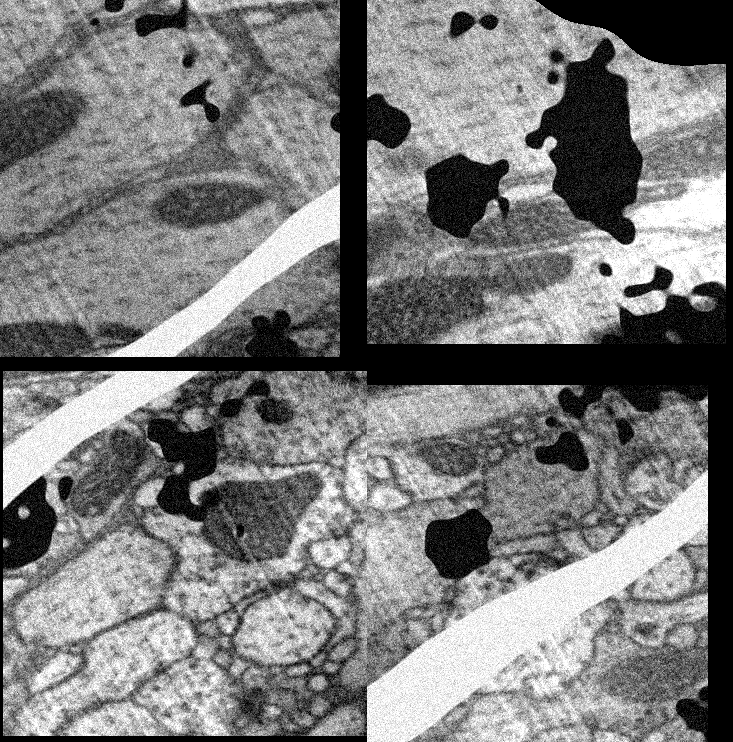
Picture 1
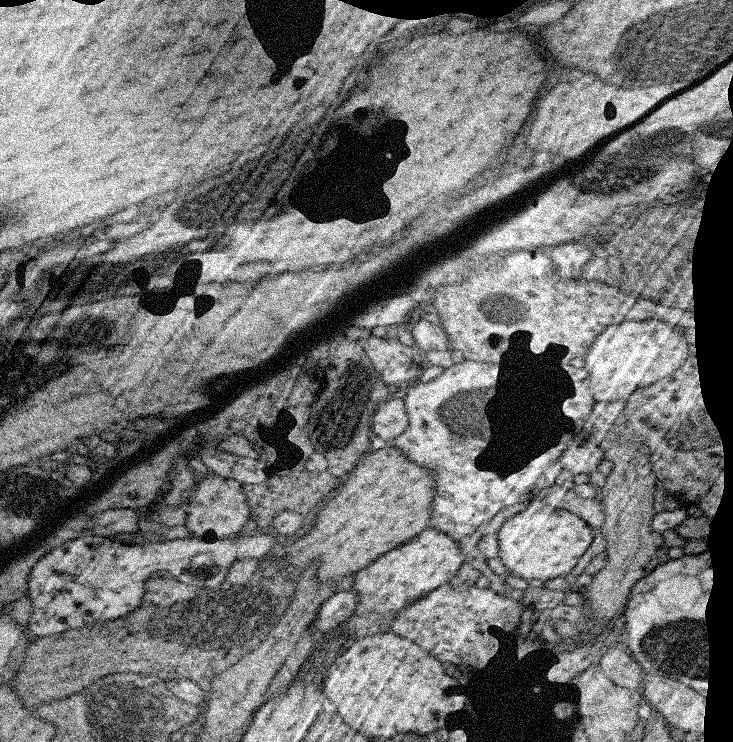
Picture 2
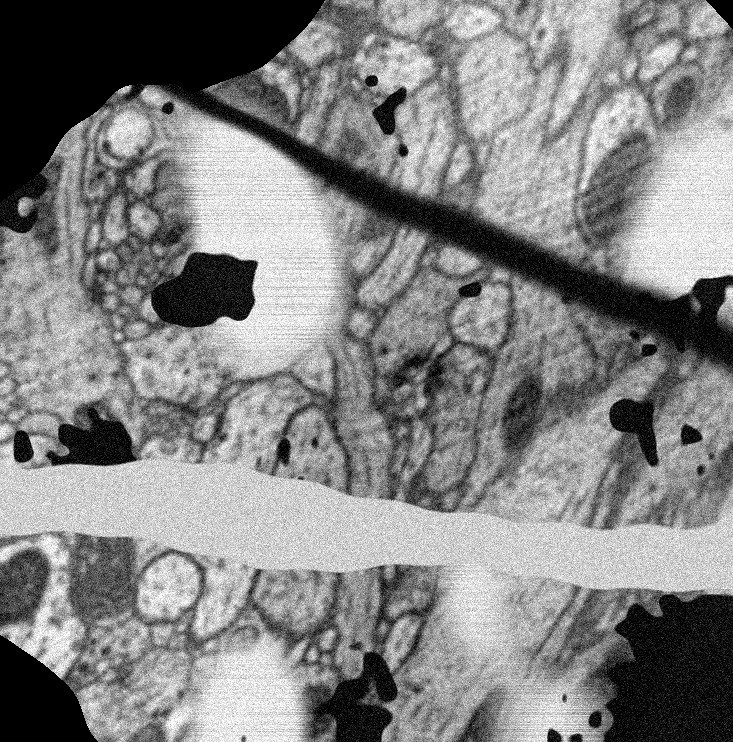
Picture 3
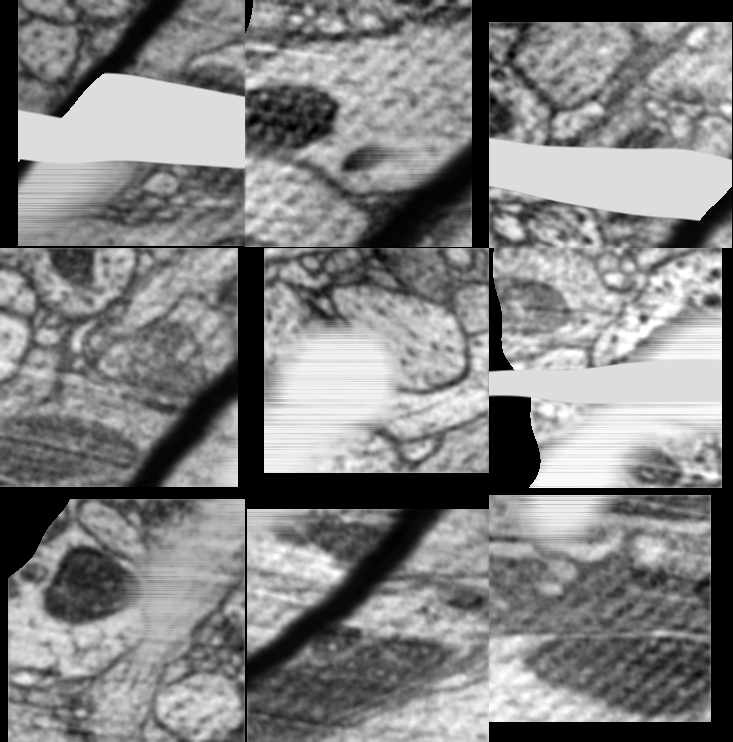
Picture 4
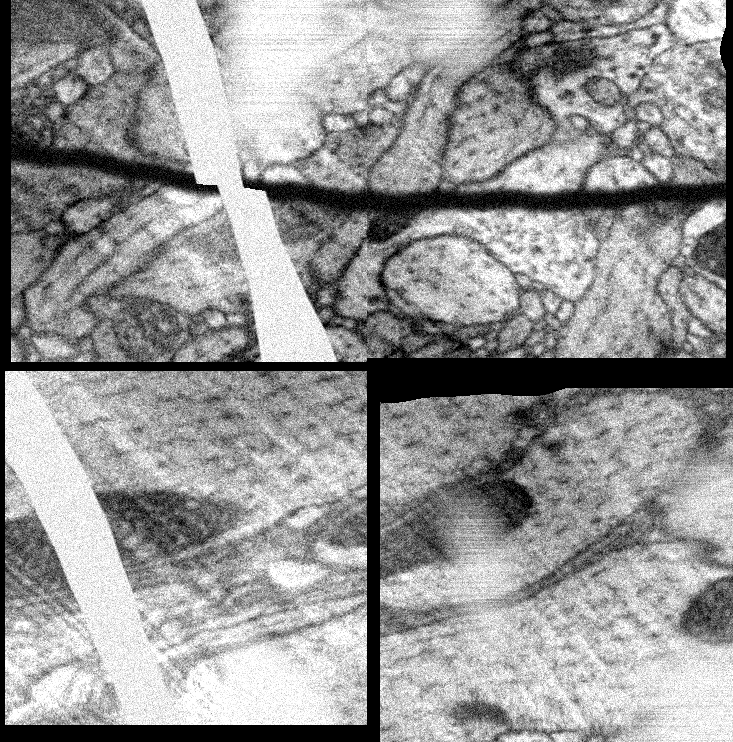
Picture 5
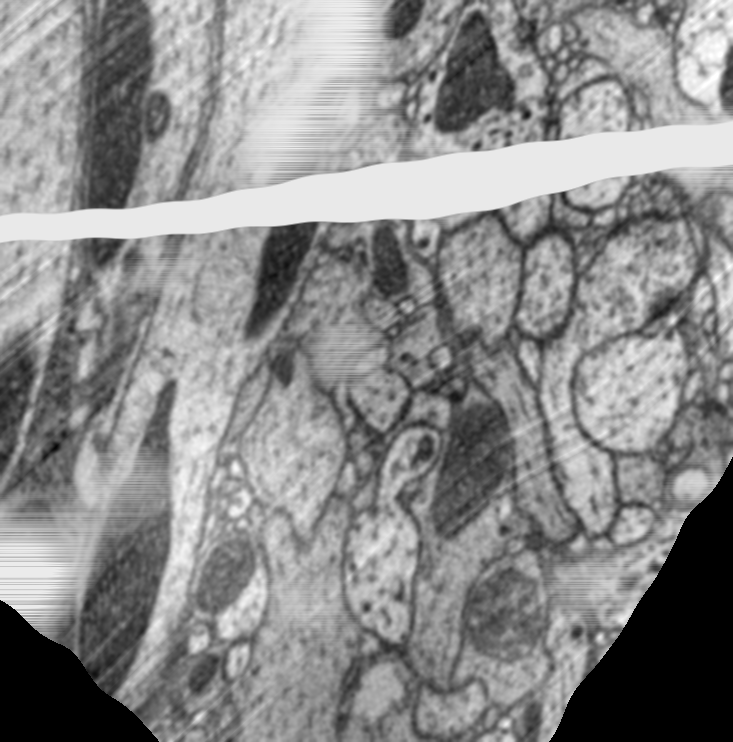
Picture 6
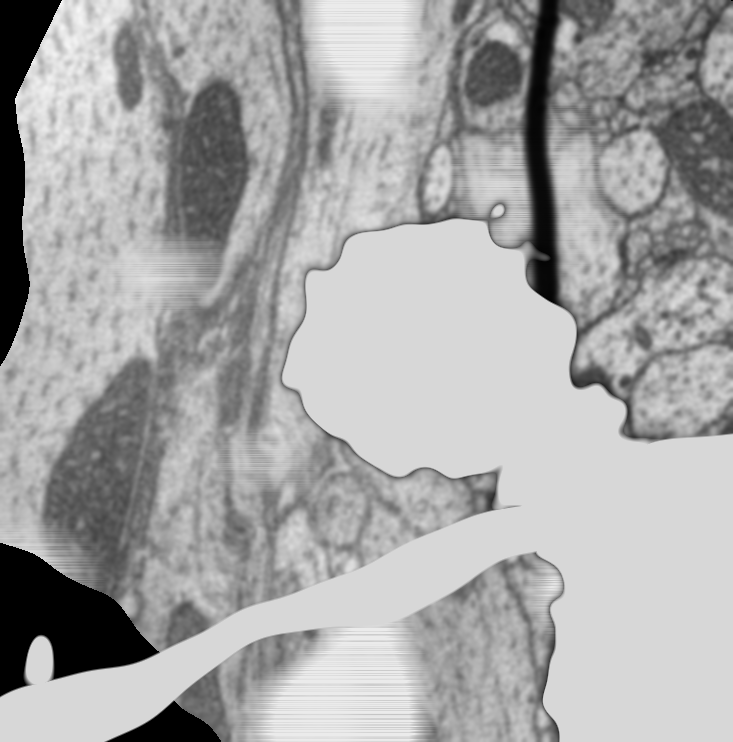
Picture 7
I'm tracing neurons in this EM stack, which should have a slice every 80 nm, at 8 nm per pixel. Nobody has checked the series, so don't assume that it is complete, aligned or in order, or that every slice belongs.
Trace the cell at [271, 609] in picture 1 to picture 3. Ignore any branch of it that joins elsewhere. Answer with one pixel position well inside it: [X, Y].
[167, 589]

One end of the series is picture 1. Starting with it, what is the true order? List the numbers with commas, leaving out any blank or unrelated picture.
1, 2, 6, 4, 5, 7, 3

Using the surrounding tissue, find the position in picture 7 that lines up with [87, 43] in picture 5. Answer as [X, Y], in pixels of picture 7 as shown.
[323, 564]

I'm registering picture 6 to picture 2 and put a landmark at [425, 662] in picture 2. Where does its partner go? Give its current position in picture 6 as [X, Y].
[631, 345]

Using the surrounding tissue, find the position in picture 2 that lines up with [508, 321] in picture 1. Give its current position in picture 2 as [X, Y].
[66, 385]

